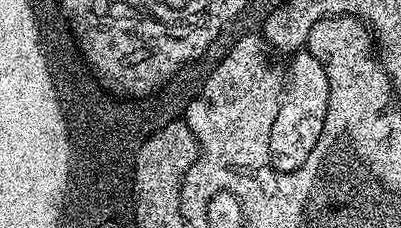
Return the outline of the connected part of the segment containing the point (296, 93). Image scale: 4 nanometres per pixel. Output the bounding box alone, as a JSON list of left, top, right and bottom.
[270,56,329,174]

